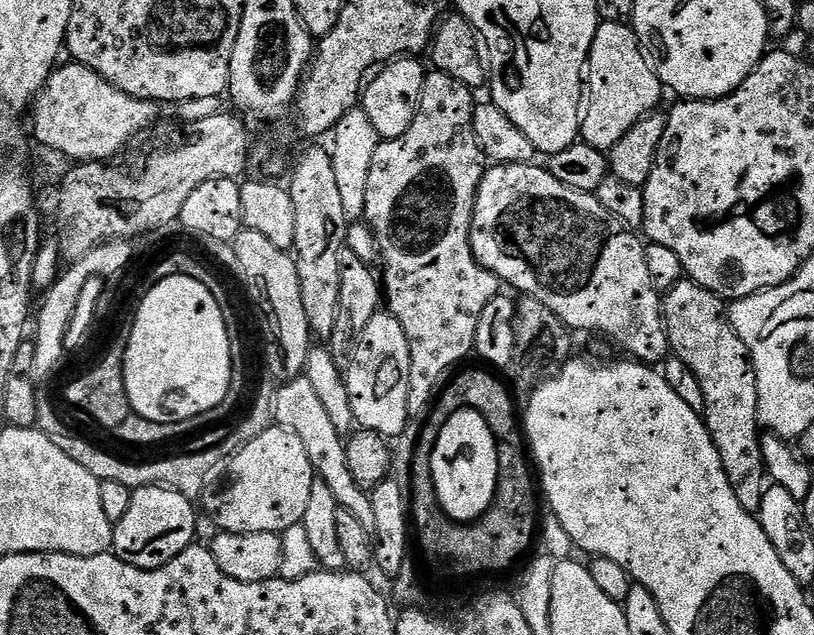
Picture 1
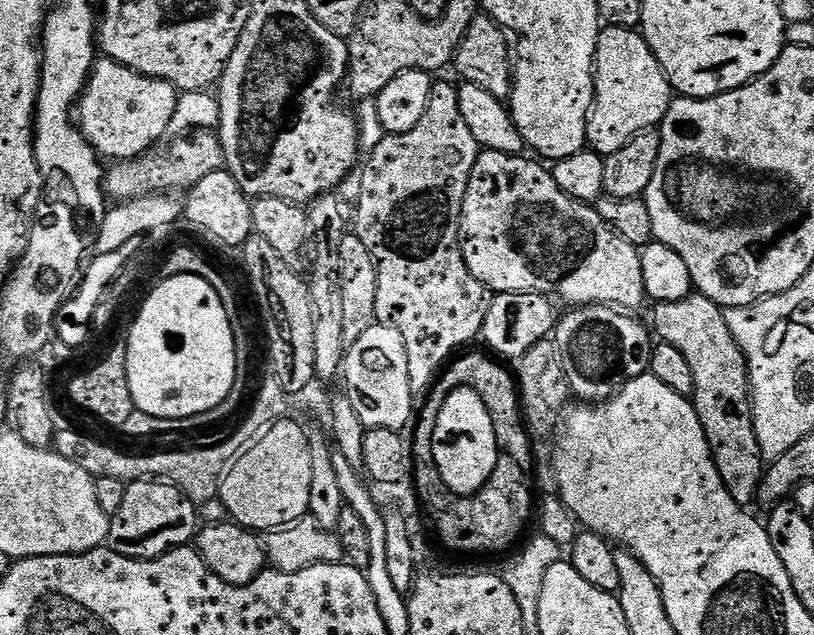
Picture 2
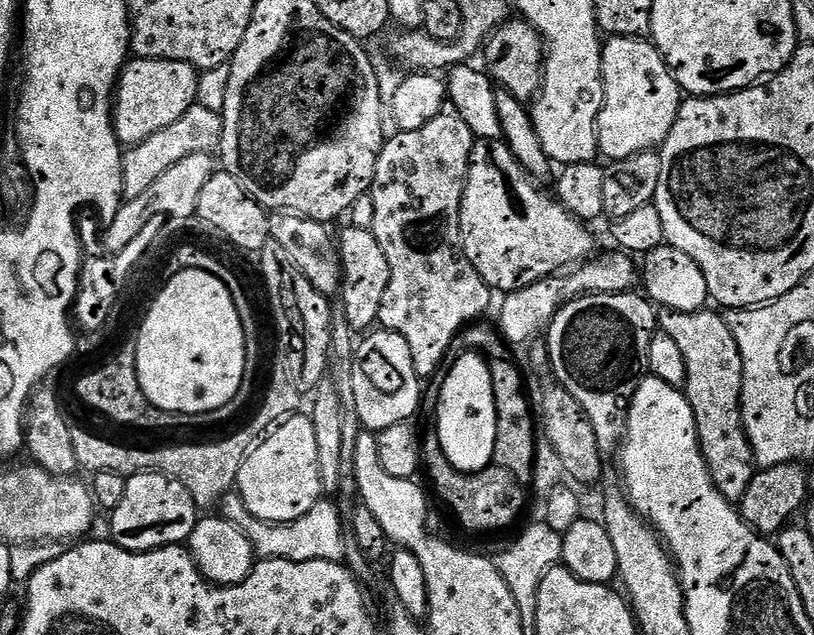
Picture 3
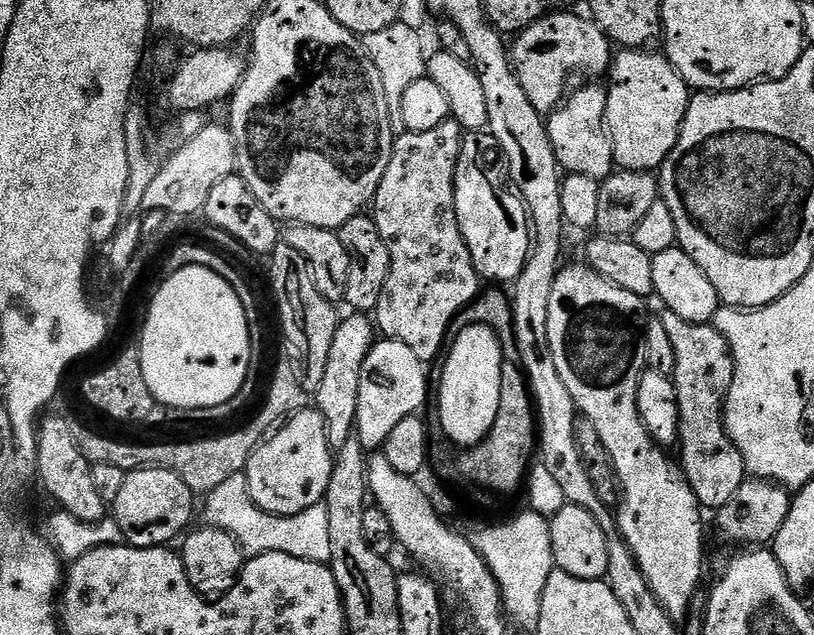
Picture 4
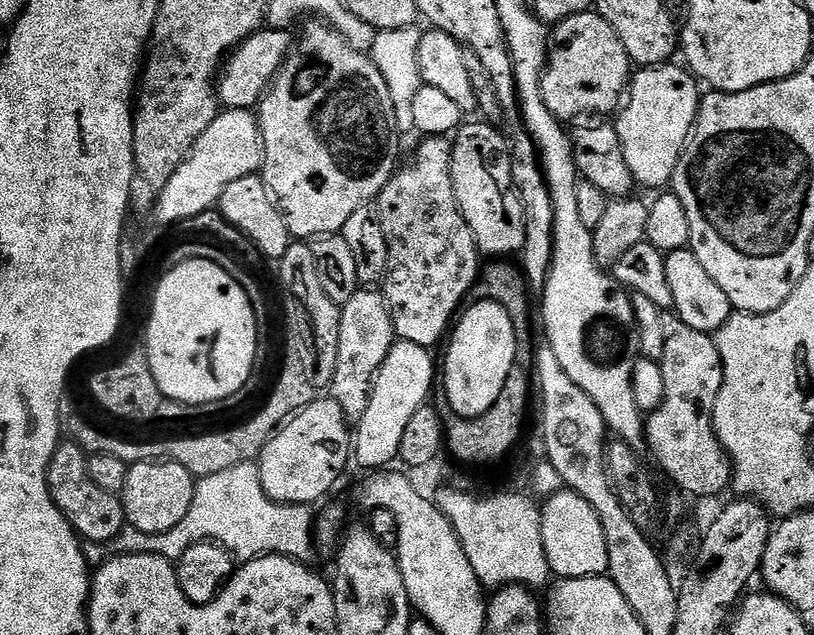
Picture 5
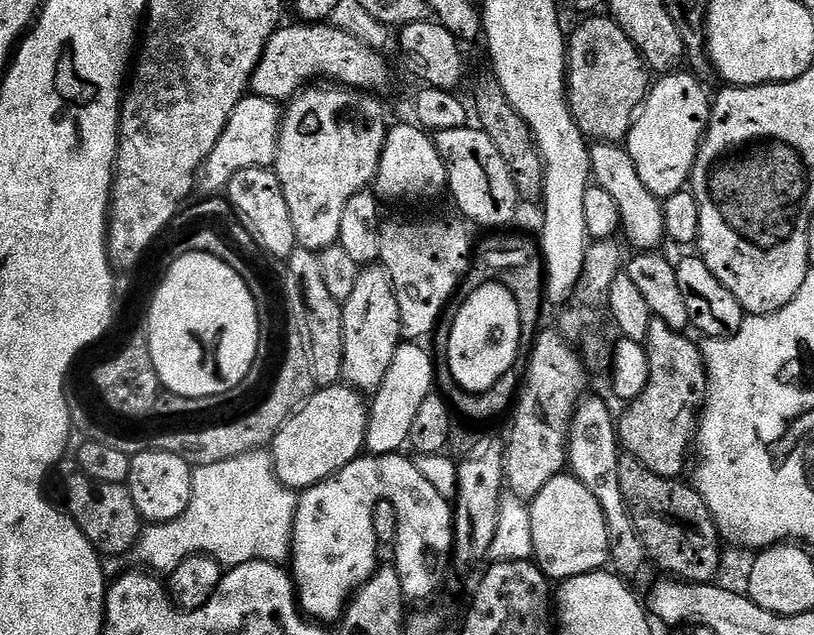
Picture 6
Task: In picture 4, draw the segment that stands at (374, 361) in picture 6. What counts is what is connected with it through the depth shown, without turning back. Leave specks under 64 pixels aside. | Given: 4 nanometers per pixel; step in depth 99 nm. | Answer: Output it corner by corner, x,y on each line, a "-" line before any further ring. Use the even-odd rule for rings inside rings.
364,314
345,315
338,326
338,334
334,334
322,382
314,389
314,407
326,422
326,438
333,450
346,446
346,442
350,442
356,431
358,386
362,382
362,364
366,362
366,356
370,354
377,339
378,332
373,321

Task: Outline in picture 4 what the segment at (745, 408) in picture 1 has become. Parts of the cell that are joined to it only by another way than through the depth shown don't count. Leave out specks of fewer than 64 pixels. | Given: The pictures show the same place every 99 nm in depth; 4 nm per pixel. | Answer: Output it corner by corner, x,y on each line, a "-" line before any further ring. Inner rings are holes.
667,310
659,313
658,319
662,326
666,326
666,334
674,346
674,370
671,381
676,388
676,405
680,415
680,434
678,437
678,463
684,469
684,477
694,490
701,509
719,510
734,498
738,486
746,478
742,454
738,454
738,446
728,437
728,431
724,429
724,403
730,390
730,382
734,378
734,358
726,338
711,323
695,324
678,318
678,314

